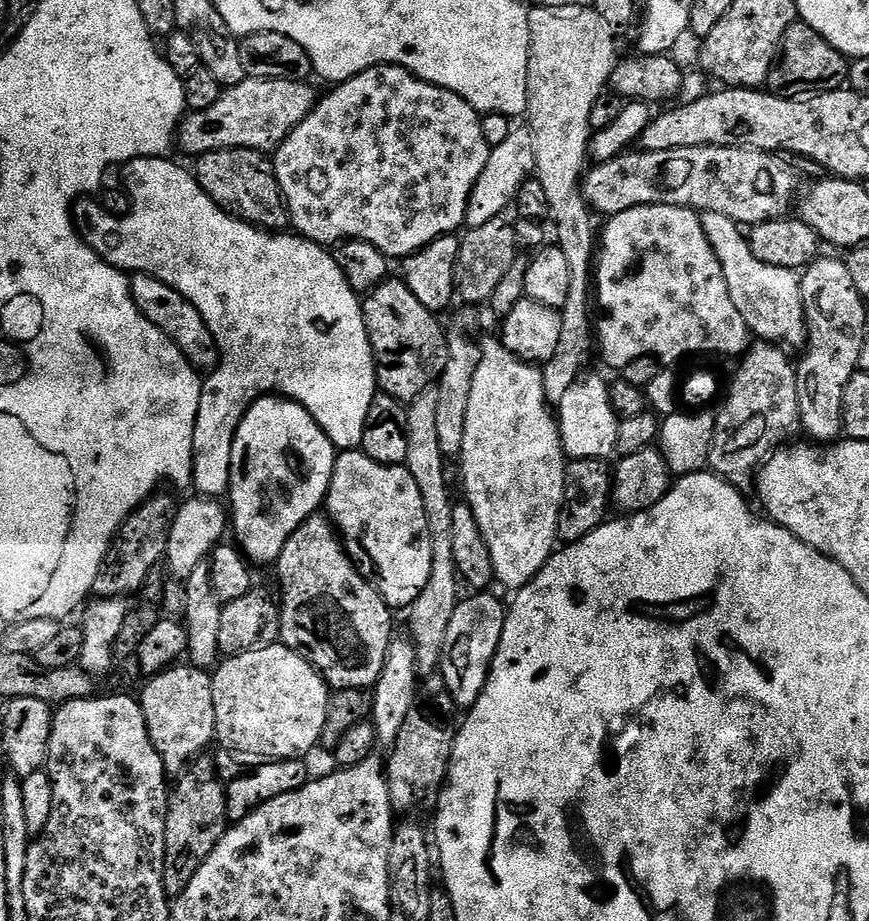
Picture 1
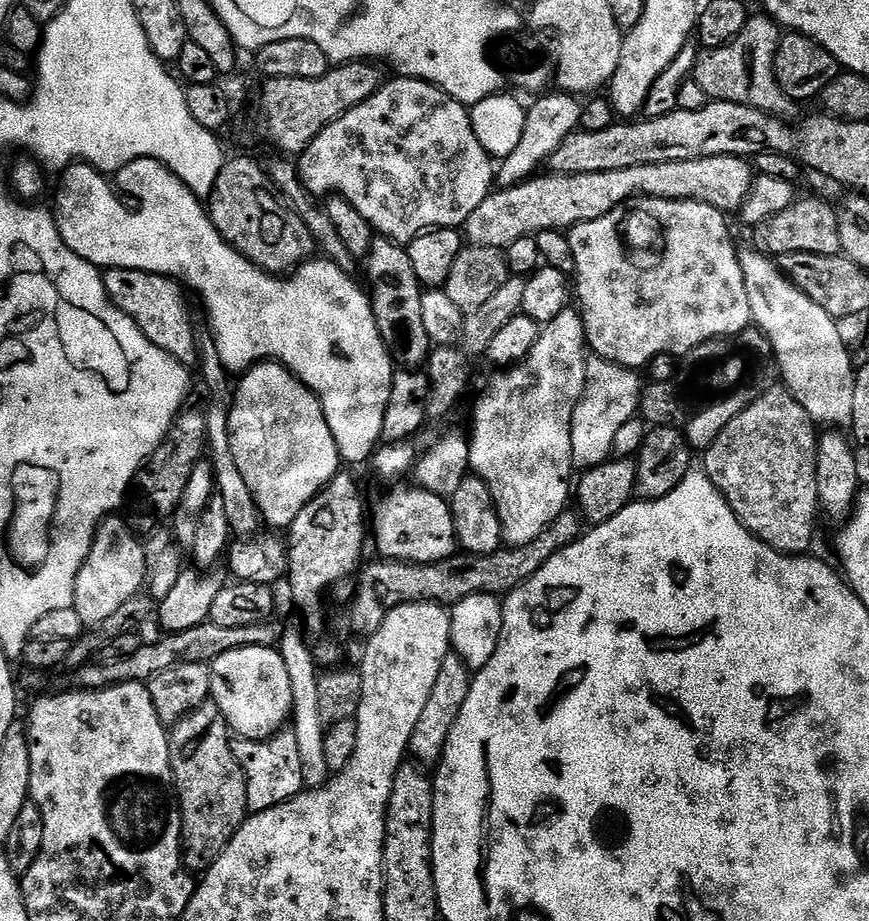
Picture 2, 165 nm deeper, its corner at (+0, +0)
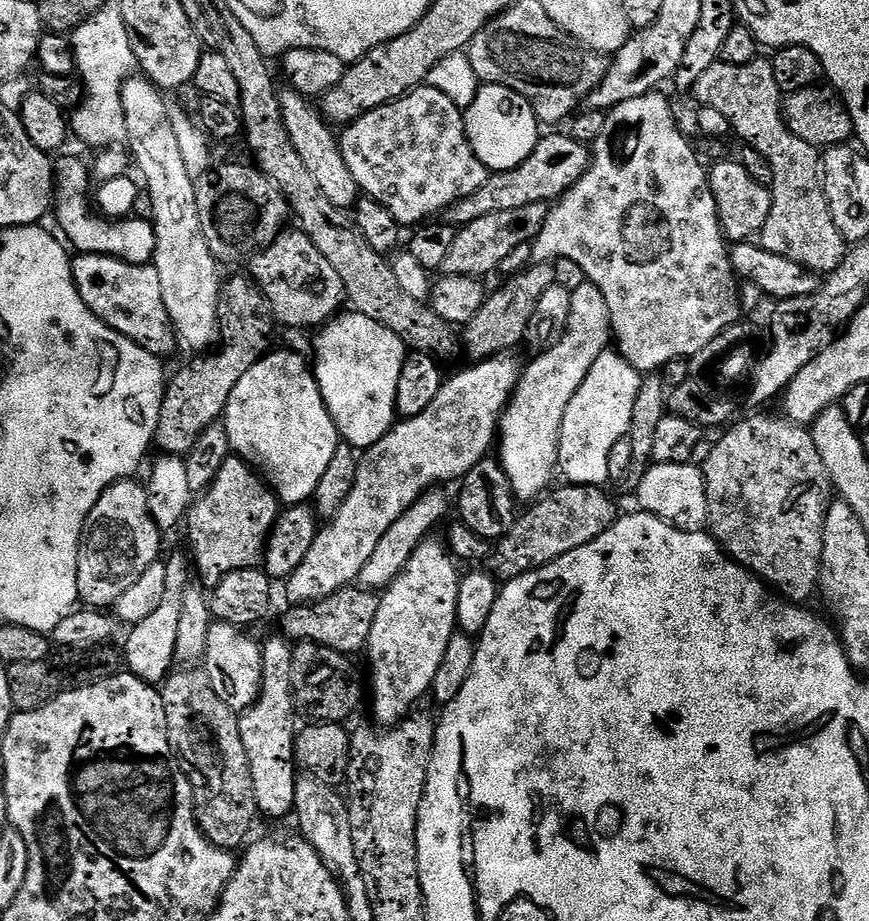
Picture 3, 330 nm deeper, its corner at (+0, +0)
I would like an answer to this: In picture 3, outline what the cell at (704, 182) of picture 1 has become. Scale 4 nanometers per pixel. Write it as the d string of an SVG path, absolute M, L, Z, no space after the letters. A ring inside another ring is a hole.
M531 204L515 210L498 210L498 214L486 214L486 218L474 218L474 222L463 225L457 231L450 251L439 271L445 276L487 277L487 272L495 273L504 258L509 257L518 246L535 240L548 216L548 204Z

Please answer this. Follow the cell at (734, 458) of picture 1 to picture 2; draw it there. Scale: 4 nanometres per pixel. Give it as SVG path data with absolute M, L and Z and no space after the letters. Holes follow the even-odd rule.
M777 386L767 392L761 391L760 396L703 453L703 472L720 489L734 514L762 542L766 542L774 550L789 554L804 554L812 544L812 535L816 532L816 512L821 511L818 498L818 470L816 469L816 442L818 439L817 425L802 410L802 406L795 400L788 389Z

